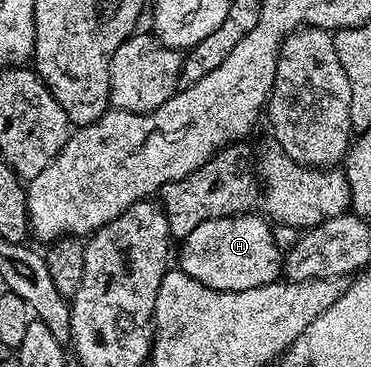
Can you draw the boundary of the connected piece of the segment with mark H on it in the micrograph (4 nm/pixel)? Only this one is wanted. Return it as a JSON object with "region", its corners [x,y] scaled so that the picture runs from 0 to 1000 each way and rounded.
{"region":[[[682,583],[574,594],[531,613],[485,659],[482,733],[582,793],[644,796],[744,768],[763,738],[763,689],[730,640],[725,608]]]}

